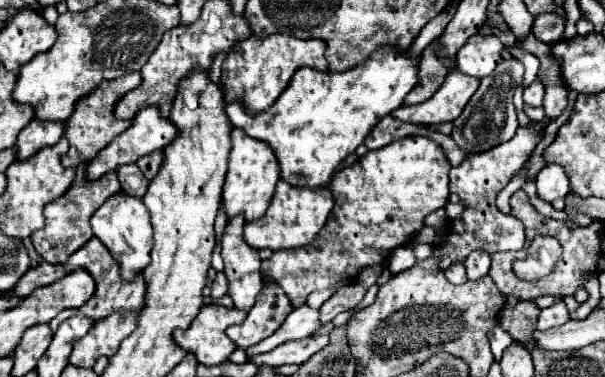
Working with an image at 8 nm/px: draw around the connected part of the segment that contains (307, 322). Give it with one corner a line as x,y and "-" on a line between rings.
303,304
289,314
285,324
273,336
247,348
247,356
259,354
259,352
269,352
269,350
273,350
273,346
279,346
281,342
297,340
297,338
305,338
309,334
315,334
319,328
317,324
319,324
319,310
313,310
307,304

